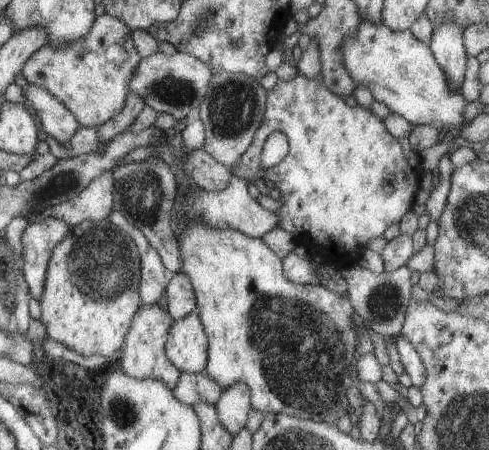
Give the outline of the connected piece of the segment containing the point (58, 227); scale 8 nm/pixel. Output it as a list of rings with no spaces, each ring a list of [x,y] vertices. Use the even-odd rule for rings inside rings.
[[[44,218],[26,226],[21,234],[23,245],[23,276],[29,293],[41,300],[46,290],[46,276],[54,248],[70,234],[73,228],[58,218]]]

